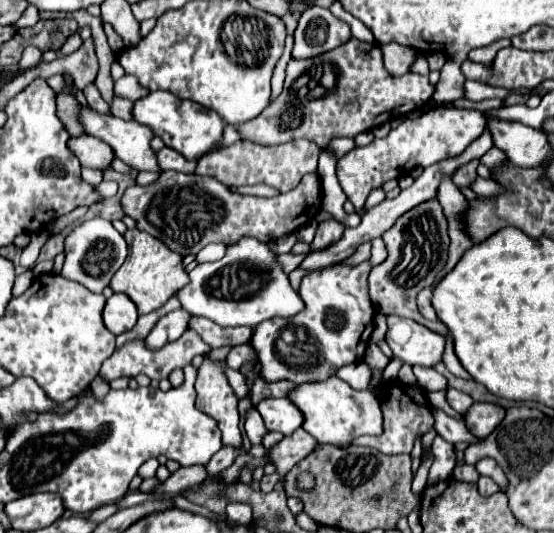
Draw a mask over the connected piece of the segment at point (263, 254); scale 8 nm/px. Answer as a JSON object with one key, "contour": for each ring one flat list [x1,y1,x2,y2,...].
{"contour":[[242,237,230,245,226,255,214,263,200,263,190,271,190,283,176,293,182,307,192,315,212,319,224,327,248,325,254,327,260,321,272,317,292,317,304,309,302,297,292,289,288,275,276,261,276,253,254,237]]}

